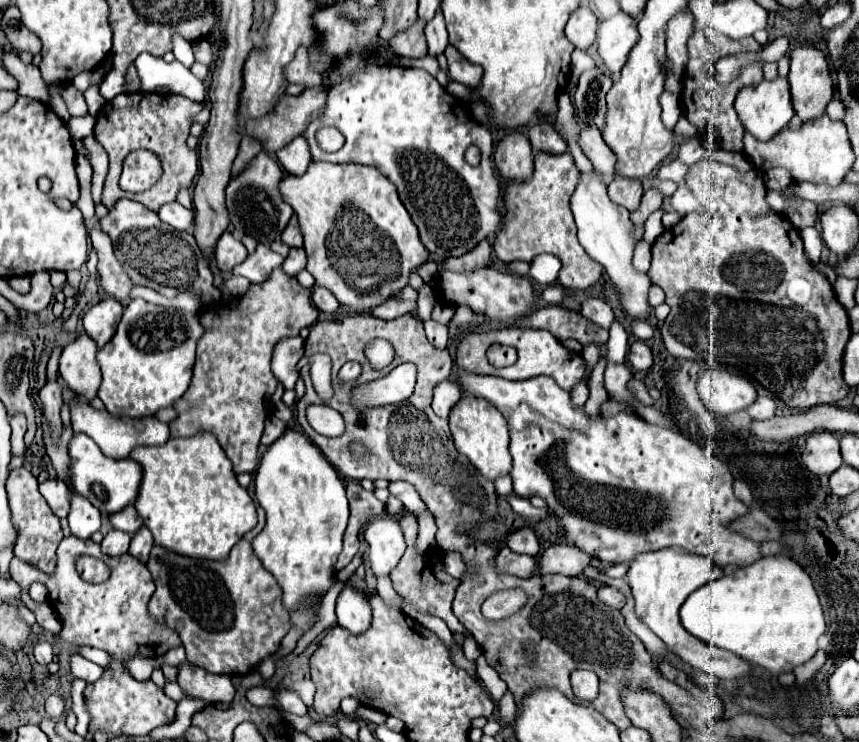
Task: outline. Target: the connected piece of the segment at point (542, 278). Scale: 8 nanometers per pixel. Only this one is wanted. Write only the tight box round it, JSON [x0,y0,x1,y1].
[529,253,561,285]

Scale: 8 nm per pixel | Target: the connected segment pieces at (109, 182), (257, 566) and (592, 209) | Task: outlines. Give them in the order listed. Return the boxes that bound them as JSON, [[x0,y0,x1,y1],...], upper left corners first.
[[93,91,203,211],[147,539,291,677],[569,171,651,319]]

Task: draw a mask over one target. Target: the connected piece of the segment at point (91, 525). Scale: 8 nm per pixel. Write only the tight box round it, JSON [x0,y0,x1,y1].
[67,493,101,539]

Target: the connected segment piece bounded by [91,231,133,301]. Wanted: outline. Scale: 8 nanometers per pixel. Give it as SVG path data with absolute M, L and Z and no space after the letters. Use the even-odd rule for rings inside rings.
M91 231L91 241L93 241L93 249L97 251L97 257L99 257L97 273L99 273L101 287L105 289L107 295L115 297L117 301L125 301L133 283L129 283L129 277L125 275L121 263L113 255L109 235L105 235L103 231Z

